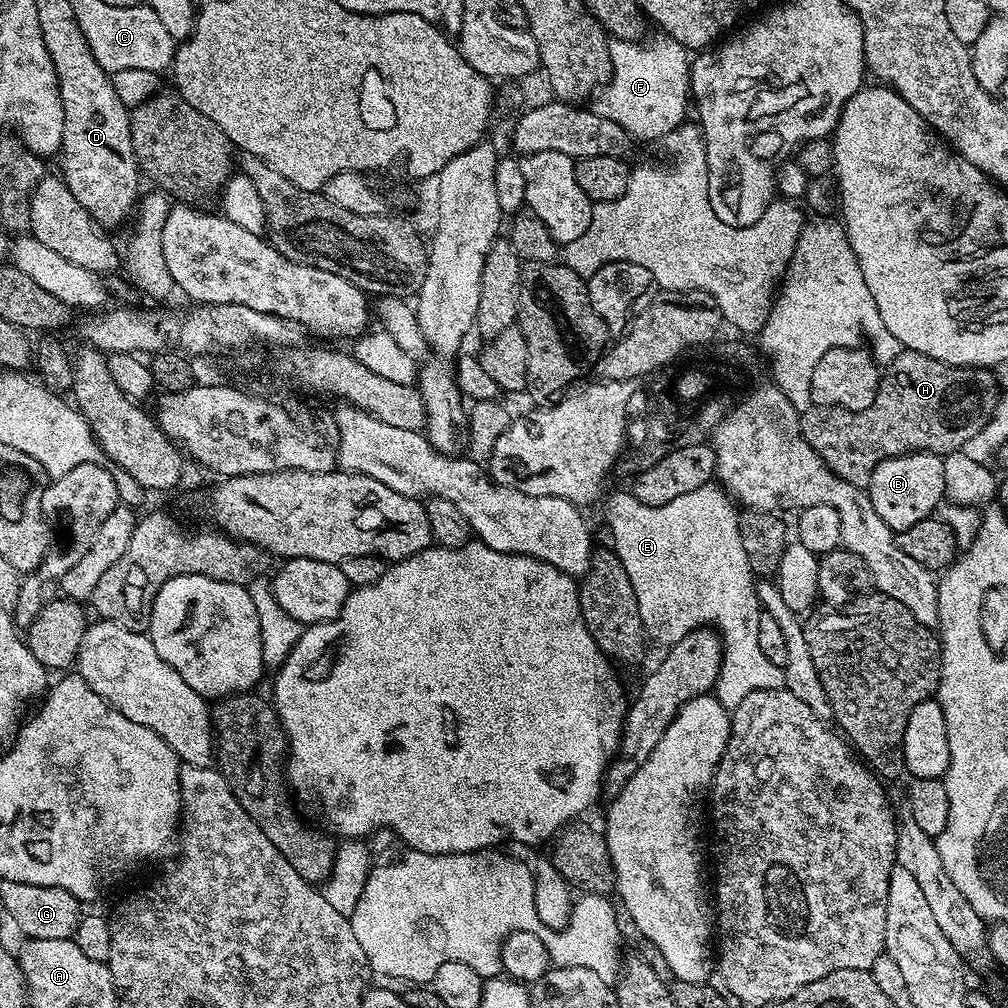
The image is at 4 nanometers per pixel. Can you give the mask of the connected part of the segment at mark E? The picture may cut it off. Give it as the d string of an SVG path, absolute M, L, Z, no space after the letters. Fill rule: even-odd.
M707 484L699 487L698 490L692 490L688 494L682 494L679 498L674 498L673 501L664 503L660 507L650 507L639 503L631 494L631 491L624 490L612 495L606 504L606 516L604 522L612 530L612 550L622 562L622 566L626 569L626 576L630 579L630 584L634 587L635 600L638 602L639 616L642 618L645 627L654 626L654 632L657 638L664 643L664 646L676 644L686 633L690 633L696 628L703 626L713 626L721 635L721 644L724 645L723 664L719 670L719 678L716 679L714 695L724 708L729 710L738 706L742 702L742 698L748 693L753 693L756 689L778 689L786 686L784 669L775 666L766 654L763 654L762 649L758 645L758 618L761 614L760 602L756 594L756 582L752 574L752 568L746 559L746 550L743 549L741 538L739 513L727 496L727 493L719 487L714 488L712 484Z

